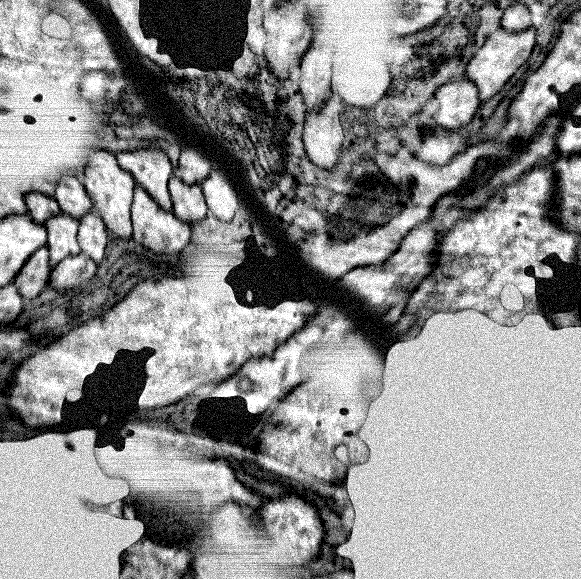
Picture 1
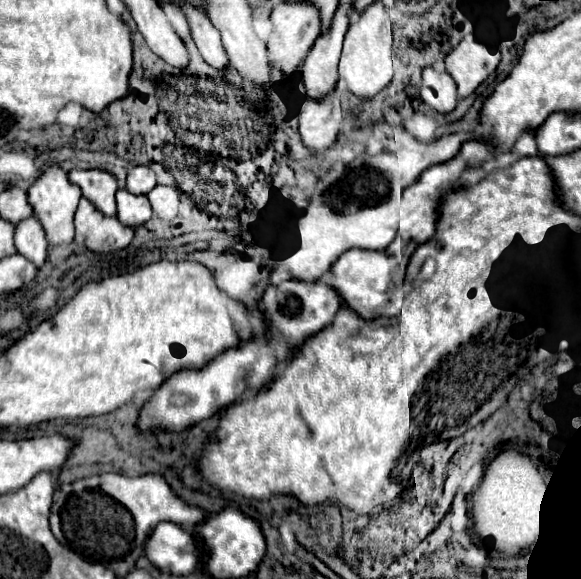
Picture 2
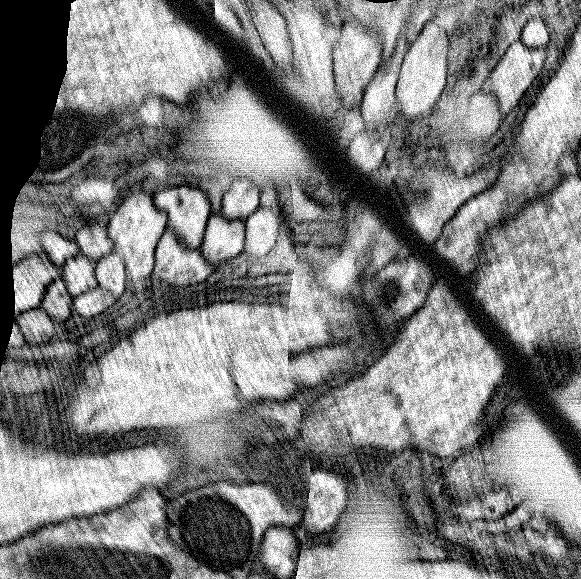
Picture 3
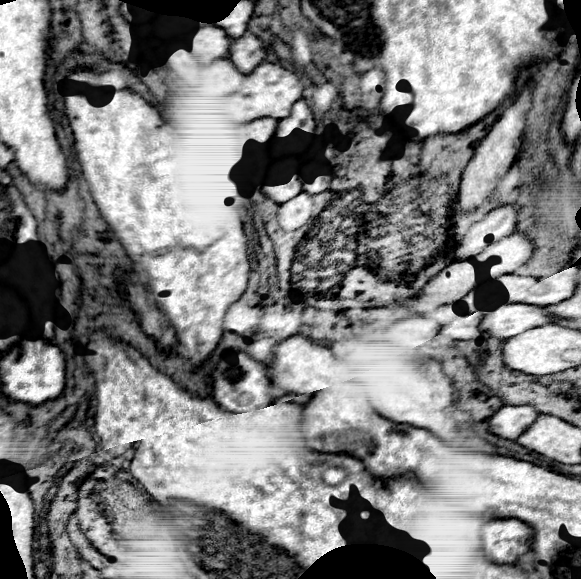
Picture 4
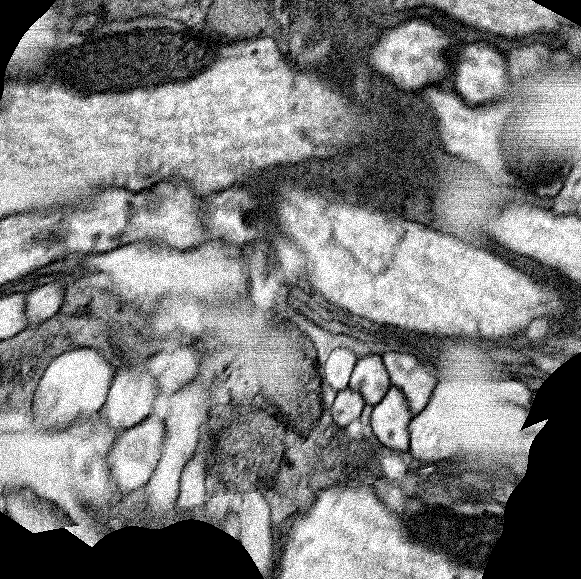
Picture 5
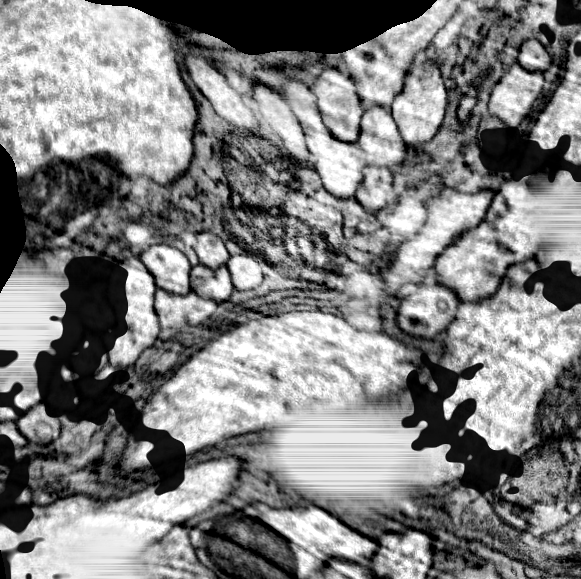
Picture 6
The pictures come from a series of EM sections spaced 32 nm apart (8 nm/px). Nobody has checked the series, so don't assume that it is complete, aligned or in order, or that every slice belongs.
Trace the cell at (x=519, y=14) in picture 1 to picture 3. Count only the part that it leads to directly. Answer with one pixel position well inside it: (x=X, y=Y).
(x=535, y=34)

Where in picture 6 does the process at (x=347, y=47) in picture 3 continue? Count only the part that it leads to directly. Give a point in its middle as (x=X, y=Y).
(x=338, y=99)

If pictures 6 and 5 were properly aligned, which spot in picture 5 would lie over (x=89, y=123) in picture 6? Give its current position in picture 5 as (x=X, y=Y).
(x=399, y=573)

